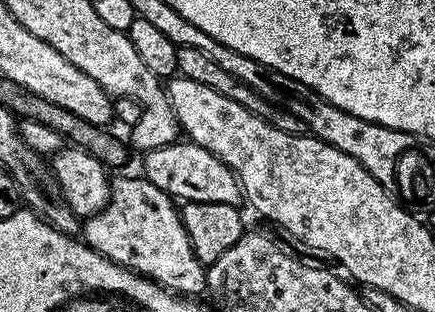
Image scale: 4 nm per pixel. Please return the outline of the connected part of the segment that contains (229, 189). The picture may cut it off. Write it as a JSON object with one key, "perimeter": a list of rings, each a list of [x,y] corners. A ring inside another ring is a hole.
{"perimeter":[[[175,141],[145,152],[142,163],[144,178],[156,189],[164,189],[175,200],[182,203],[195,203],[196,201],[216,201],[220,205],[238,207],[243,202],[242,186],[237,177],[220,157],[208,153],[200,145],[189,141]]]}

